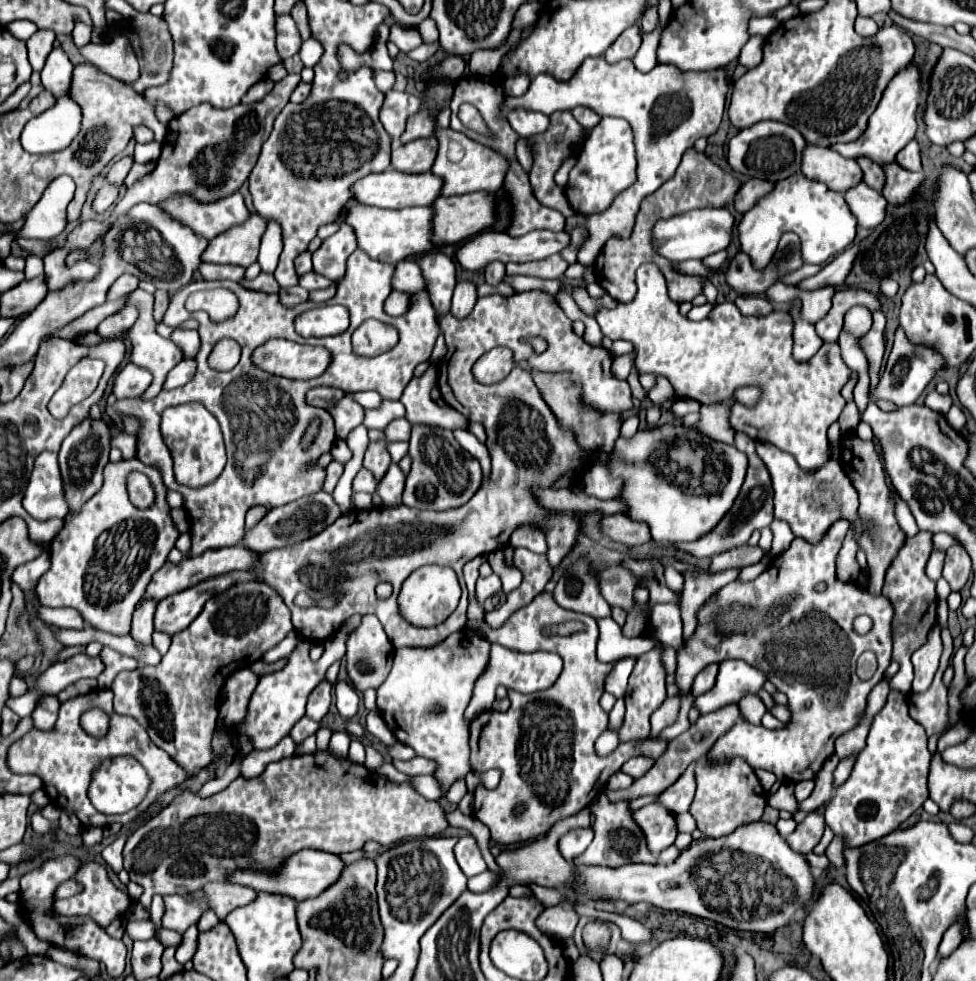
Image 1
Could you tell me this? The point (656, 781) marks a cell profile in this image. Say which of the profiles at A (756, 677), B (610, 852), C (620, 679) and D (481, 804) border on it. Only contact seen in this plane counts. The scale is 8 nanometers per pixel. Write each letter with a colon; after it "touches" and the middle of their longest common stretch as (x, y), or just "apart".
A: touches (719, 708)
B: touches (613, 800)
C: apart
D: touches (664, 751)

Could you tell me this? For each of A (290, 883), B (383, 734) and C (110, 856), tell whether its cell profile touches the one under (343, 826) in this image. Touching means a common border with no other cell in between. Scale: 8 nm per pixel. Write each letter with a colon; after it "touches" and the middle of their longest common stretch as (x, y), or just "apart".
A: touches (282, 863)
B: apart
C: touches (122, 851)

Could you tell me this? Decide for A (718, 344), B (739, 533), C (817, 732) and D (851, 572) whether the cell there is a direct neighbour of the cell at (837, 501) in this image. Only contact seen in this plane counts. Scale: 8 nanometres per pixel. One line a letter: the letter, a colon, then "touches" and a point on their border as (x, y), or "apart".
A: touches (792, 456)
B: touches (769, 477)
C: touches (824, 535)
D: touches (854, 531)

